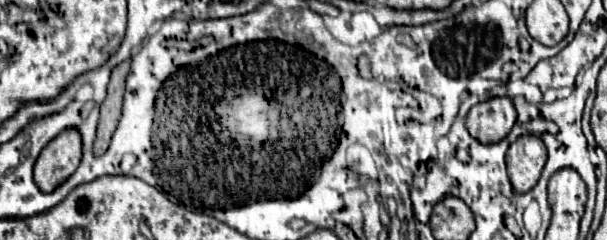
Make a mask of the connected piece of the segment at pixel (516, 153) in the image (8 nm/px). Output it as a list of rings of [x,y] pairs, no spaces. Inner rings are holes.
[[[526,134],[510,144],[506,152],[506,170],[514,190],[528,192],[536,186],[546,164],[546,146],[538,136]]]

